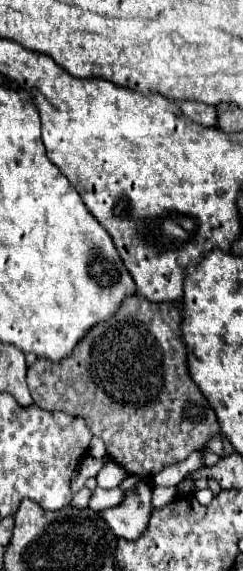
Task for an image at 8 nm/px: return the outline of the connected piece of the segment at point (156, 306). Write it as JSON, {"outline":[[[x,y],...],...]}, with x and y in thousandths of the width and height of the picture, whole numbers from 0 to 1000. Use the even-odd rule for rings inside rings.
{"outline":[[[572,513],[514,520],[498,541],[481,541],[449,562],[416,562],[416,569],[366,576],[350,597],[333,597],[267,632],[185,632],[185,625],[152,625],[111,650],[128,695],[169,716],[333,727],[374,758],[432,776],[440,797],[473,804],[473,811],[490,811],[531,832],[597,839],[630,835],[679,814],[753,807],[794,790],[844,786],[860,765],[909,758],[877,713],[778,660],[770,615],[737,576],[745,548],[720,531],[630,531]]]}

